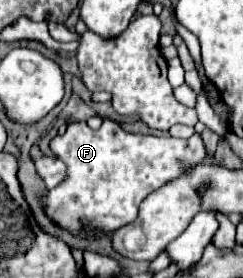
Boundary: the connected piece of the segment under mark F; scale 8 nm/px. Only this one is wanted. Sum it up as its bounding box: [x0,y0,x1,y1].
[43,117,205,235]

